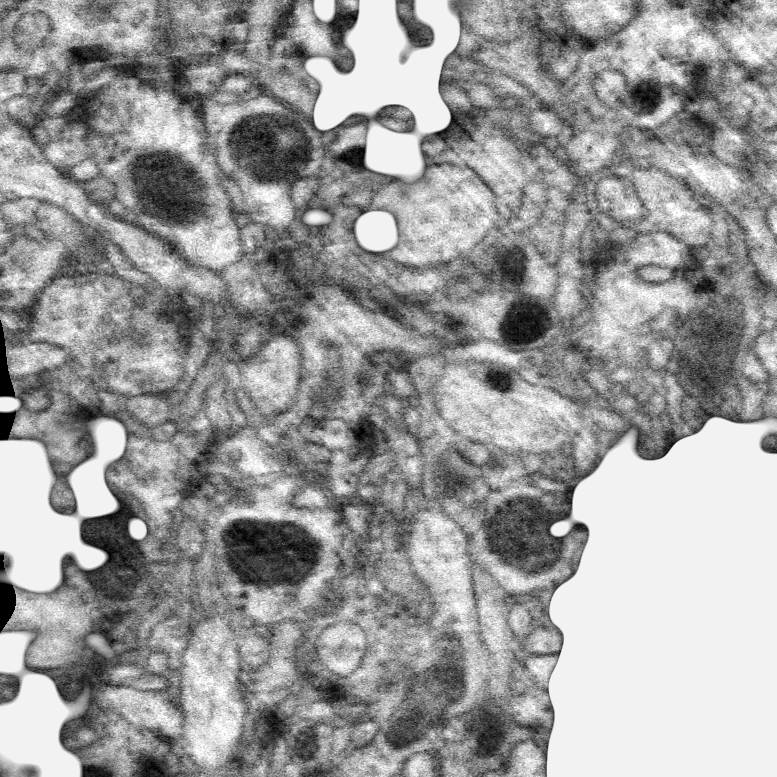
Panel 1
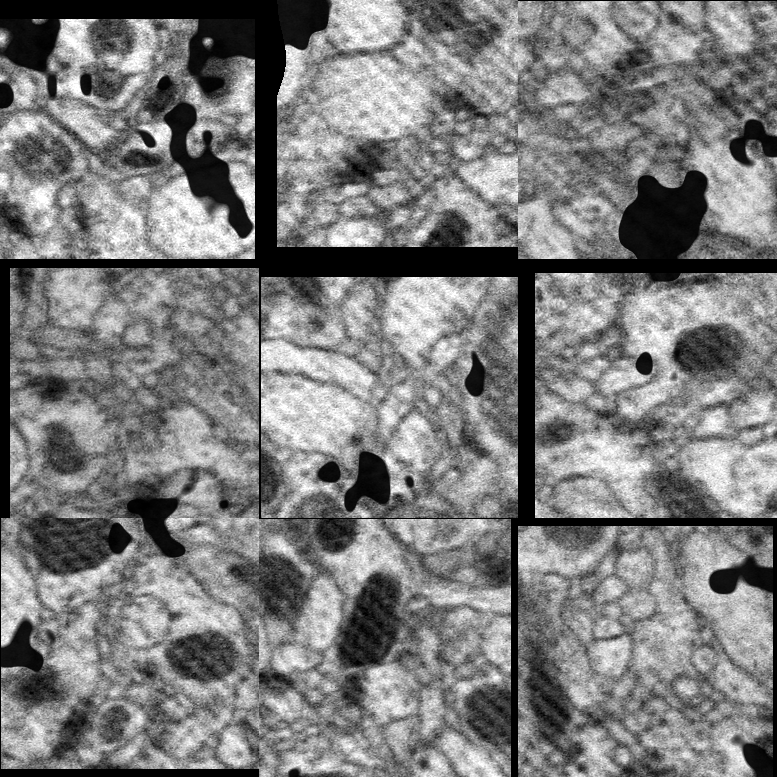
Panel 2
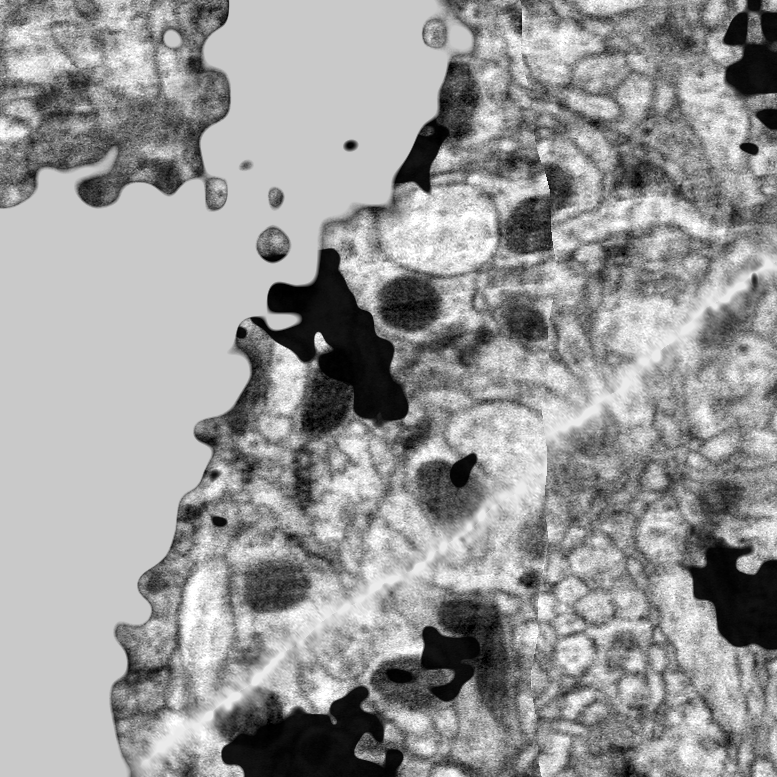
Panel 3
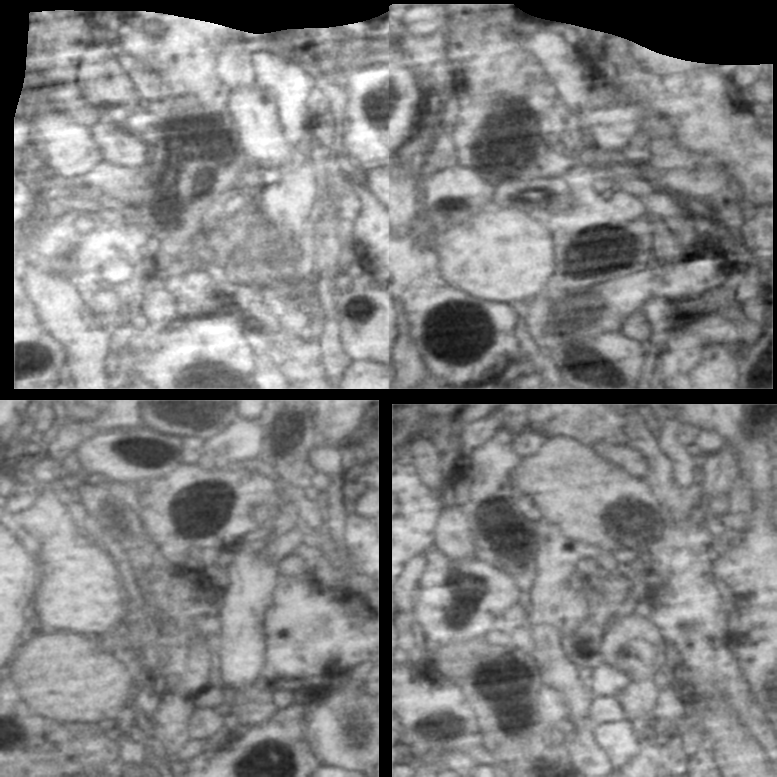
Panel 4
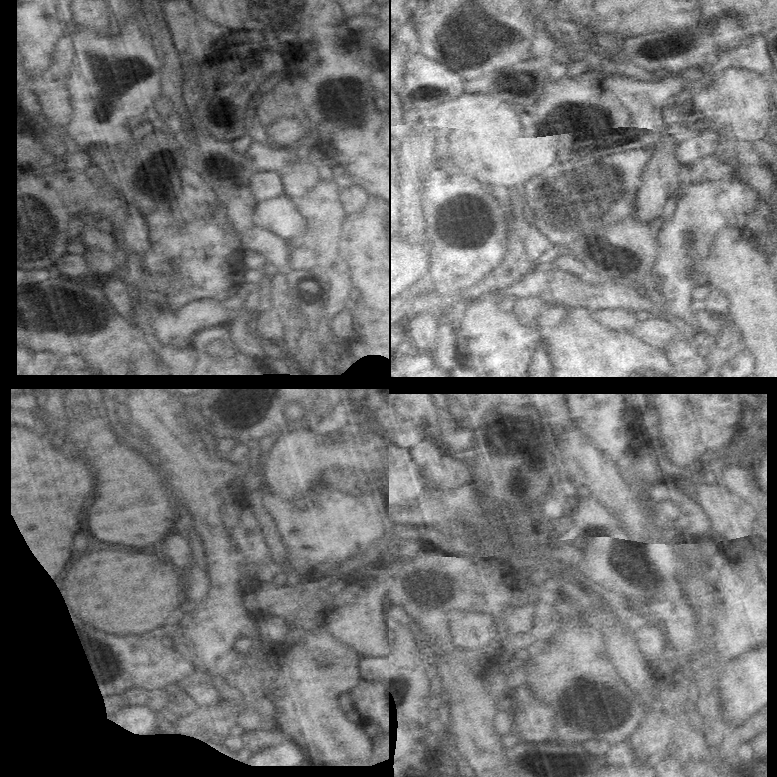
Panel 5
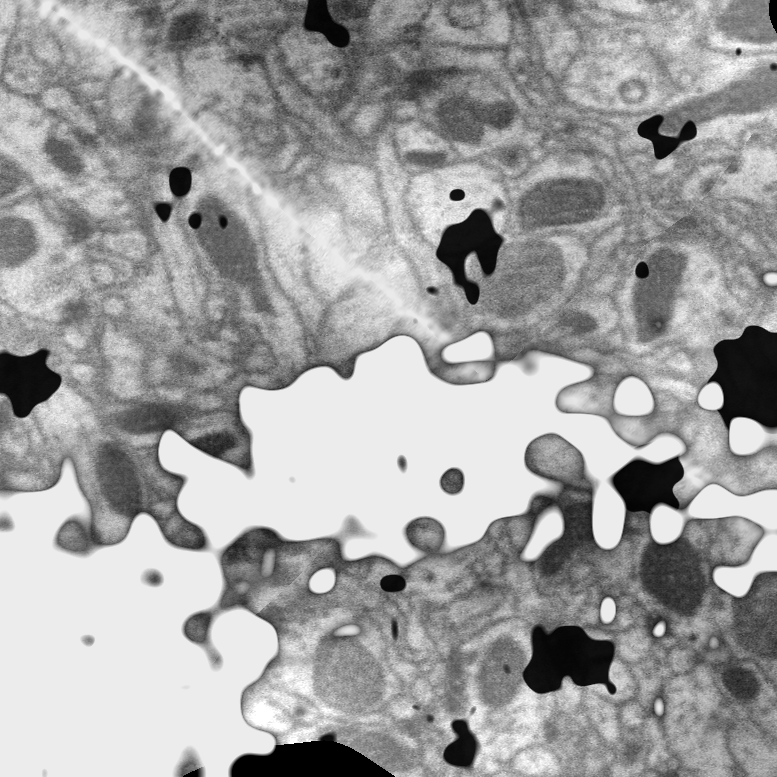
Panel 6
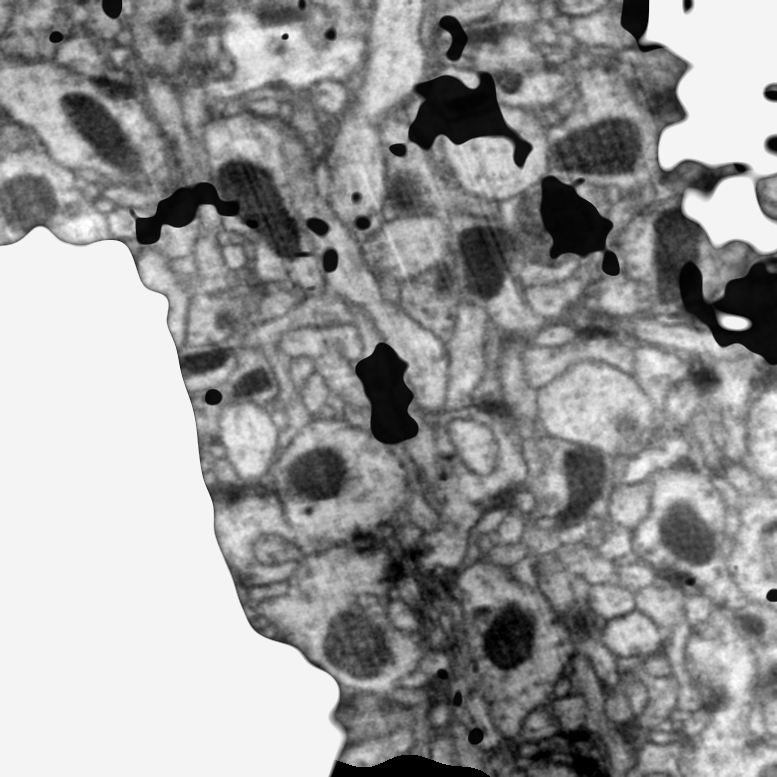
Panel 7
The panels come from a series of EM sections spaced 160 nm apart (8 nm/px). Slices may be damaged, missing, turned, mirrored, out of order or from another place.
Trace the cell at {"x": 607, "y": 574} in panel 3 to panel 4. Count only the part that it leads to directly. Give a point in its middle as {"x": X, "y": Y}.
{"x": 631, "y": 627}

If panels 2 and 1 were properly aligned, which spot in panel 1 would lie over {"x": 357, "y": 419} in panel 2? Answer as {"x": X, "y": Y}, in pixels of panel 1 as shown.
{"x": 567, "y": 427}

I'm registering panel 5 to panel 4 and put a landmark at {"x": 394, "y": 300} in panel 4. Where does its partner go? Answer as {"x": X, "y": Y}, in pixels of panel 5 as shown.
{"x": 397, "y": 195}

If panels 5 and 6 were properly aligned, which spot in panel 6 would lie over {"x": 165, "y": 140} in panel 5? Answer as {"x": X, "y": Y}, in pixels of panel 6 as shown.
{"x": 493, "y": 590}

